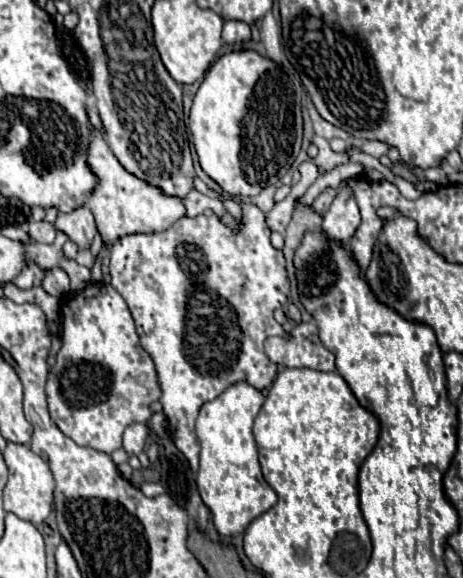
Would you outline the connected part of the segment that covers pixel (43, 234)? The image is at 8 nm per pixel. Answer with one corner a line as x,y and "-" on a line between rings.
32,222
28,234
30,234
32,240
40,240
40,242
46,242
46,244
52,244
54,238
56,238
56,230
48,222

